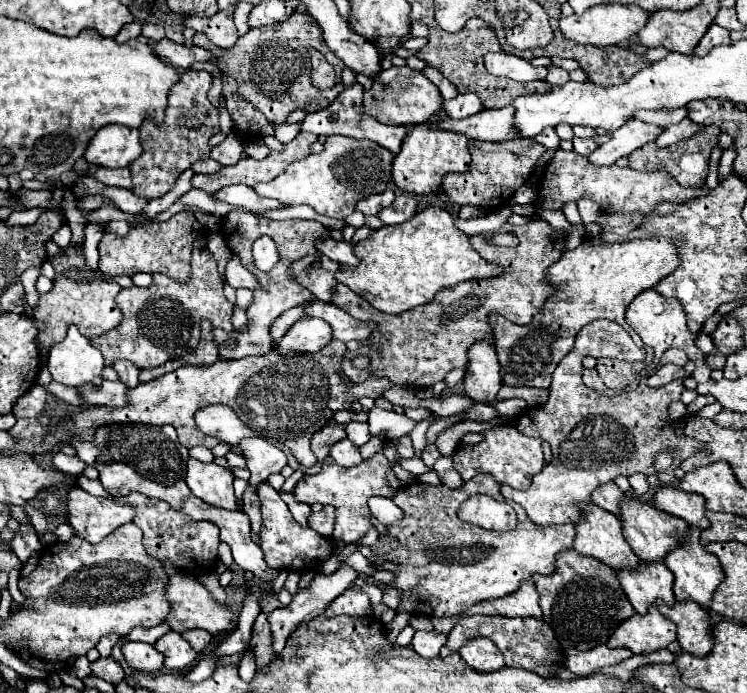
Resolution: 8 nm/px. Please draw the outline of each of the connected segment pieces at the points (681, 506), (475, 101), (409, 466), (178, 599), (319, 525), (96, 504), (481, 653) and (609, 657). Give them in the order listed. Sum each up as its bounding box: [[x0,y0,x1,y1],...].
[[653,487,711,531],[445,93,483,119],[401,457,431,475],[167,573,237,635],[307,505,335,537],[67,487,133,543],[459,637,505,671],[565,645,633,677]]

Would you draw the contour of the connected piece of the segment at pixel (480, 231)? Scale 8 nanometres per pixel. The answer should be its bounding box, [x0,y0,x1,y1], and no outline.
[455,207,511,235]

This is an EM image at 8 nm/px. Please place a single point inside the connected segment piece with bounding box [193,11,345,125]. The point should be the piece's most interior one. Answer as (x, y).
(272, 66)

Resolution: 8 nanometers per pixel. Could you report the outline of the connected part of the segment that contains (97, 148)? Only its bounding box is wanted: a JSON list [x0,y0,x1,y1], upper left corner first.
[85,125,143,167]

